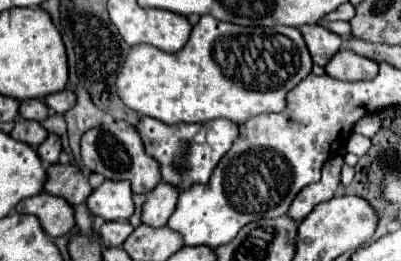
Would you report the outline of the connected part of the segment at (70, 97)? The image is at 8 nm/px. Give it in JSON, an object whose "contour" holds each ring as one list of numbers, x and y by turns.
{"contour":[[69,89,59,91,59,93,51,93,51,95,45,97,45,105,49,109,53,109,55,113,63,115,63,113,67,113,75,105,75,93,69,91]]}

